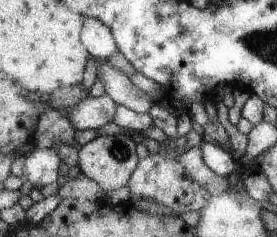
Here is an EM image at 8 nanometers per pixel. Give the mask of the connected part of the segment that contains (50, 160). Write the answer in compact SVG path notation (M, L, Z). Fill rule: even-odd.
M34 148L29 155L23 156L22 180L33 186L48 186L58 179L58 170L62 160L50 149Z

